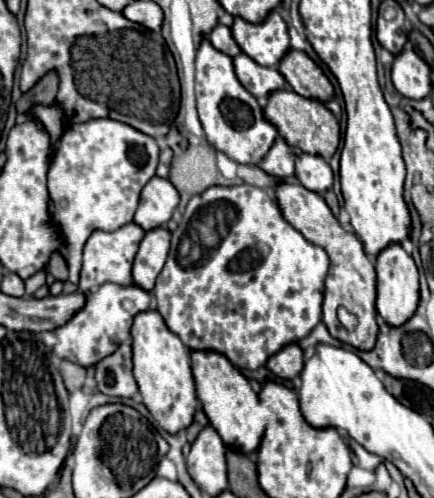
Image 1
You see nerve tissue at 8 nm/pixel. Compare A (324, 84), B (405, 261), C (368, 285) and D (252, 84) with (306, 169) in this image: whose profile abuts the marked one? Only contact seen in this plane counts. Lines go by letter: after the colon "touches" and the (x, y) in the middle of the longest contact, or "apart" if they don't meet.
A: apart
B: apart
C: touches (307, 188)
D: apart

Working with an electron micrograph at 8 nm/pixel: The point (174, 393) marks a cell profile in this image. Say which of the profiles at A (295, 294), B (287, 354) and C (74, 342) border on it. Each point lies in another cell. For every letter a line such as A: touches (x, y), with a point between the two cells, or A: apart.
A: touches (171, 330)
B: apart
C: touches (133, 321)

